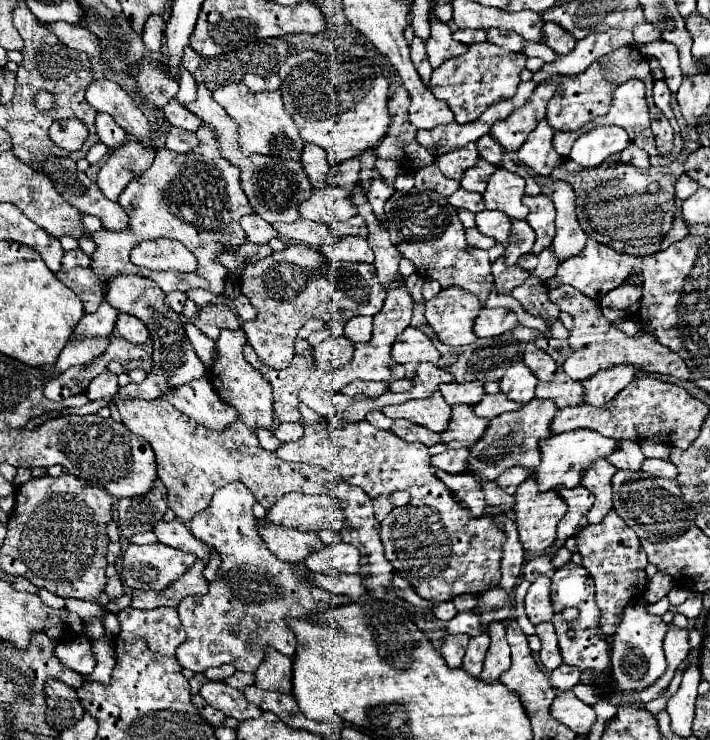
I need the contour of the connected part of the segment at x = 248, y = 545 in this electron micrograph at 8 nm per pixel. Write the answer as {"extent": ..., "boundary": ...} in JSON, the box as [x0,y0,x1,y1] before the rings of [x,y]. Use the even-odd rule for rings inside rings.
{"extent":[176,482,336,674],"boundary":[[[230,482],[222,486],[214,496],[210,506],[204,512],[198,512],[190,520],[190,530],[192,534],[208,542],[218,554],[220,554],[220,568],[218,568],[218,578],[210,582],[210,590],[204,596],[188,596],[178,604],[178,616],[180,622],[188,634],[186,642],[176,650],[178,662],[182,668],[192,670],[192,672],[204,672],[212,666],[222,666],[222,664],[232,664],[238,672],[250,672],[254,674],[256,668],[264,662],[266,658],[266,648],[274,648],[276,652],[282,652],[284,656],[292,658],[296,652],[296,638],[294,632],[286,626],[286,618],[304,618],[308,612],[324,612],[336,600],[330,592],[324,592],[322,588],[316,588],[314,584],[302,580],[300,582],[300,564],[290,564],[278,560],[262,542],[262,538],[256,532],[256,518],[252,514],[252,504],[254,496],[244,484],[240,482]]]}

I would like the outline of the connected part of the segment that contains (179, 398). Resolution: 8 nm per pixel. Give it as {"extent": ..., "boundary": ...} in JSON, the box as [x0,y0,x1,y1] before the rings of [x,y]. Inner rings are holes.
{"extent":[164,378,238,432],"boundary":[[[208,378],[182,384],[164,398],[188,418],[196,420],[196,424],[212,428],[214,432],[224,432],[232,422],[238,420],[238,412],[218,398]]]}

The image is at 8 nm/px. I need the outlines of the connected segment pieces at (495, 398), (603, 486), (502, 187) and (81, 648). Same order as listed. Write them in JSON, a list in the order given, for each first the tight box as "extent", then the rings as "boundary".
[{"extent":[472,392,522,420],"boundary":[[[498,392],[498,394],[486,394],[476,406],[472,406],[472,410],[476,412],[476,416],[492,420],[492,418],[500,416],[502,412],[512,412],[512,410],[518,410],[520,406],[522,404],[516,404],[516,402],[508,400],[502,392]]]},{"extent":[580,460,616,524],"boundary":[[[596,460],[596,464],[592,464],[592,468],[588,468],[588,472],[584,472],[584,480],[580,480],[580,484],[584,488],[588,488],[596,498],[594,506],[588,512],[590,524],[598,524],[612,510],[610,480],[612,480],[614,472],[616,472],[616,468],[608,460]]]},{"extent":[482,168,528,220],"boundary":[[[498,168],[490,176],[488,188],[482,196],[486,210],[502,210],[512,220],[524,220],[528,216],[528,208],[522,204],[524,178],[520,178],[518,174]]]},{"extent":[54,634,96,676],"boundary":[[[86,634],[78,636],[76,640],[58,642],[54,652],[56,652],[56,658],[60,660],[60,664],[64,664],[66,668],[70,668],[82,676],[92,674],[92,670],[96,666],[96,660],[90,650],[90,638]]]}]

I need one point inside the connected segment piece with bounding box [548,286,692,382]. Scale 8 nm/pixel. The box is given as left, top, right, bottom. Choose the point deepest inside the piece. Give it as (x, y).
(596, 345)

